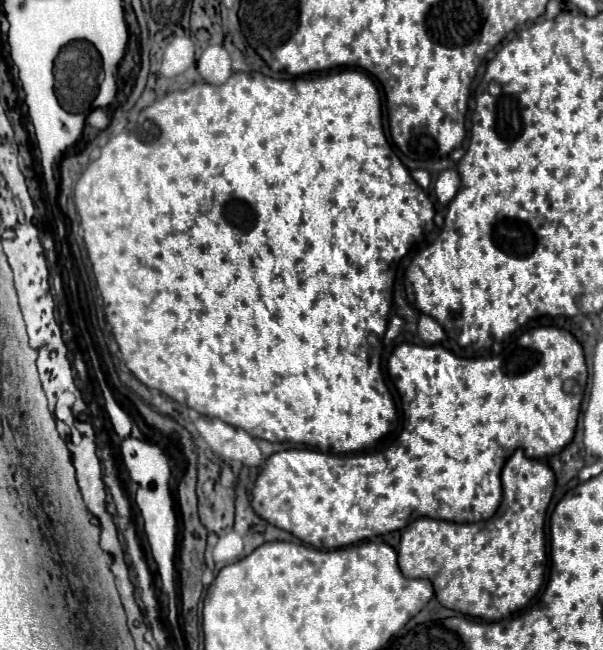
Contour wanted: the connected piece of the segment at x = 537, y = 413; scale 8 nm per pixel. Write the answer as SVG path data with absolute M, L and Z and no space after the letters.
M538 327L532 329L524 335L520 335L514 343L510 343L508 347L504 347L504 351L500 351L498 355L490 355L490 357L480 357L486 359L476 361L476 359L464 359L458 357L454 353L450 353L448 349L444 349L442 345L412 345L412 343L402 343L394 349L394 353L388 359L388 375L400 395L402 401L402 419L404 419L404 429L400 431L398 439L394 445L390 445L386 451L380 453L348 453L348 455L330 455L330 453L320 453L314 449L286 449L286 451L276 451L272 453L256 481L254 481L254 489L252 489L252 509L256 511L256 515L260 515L264 521L272 523L274 527L280 527L292 535L296 535L300 541L305 544L312 545L316 549L338 549L338 547L348 547L354 545L358 541L376 537L376 535L384 535L390 531L398 531L404 529L408 523L420 519L420 517L432 517L432 519L444 519L444 521L454 521L454 523L476 523L476 521L486 521L490 519L502 499L502 483L500 483L500 471L504 461L518 449L522 447L524 453L528 457L546 457L552 455L560 449L564 449L572 437L574 437L574 429L576 429L576 419L578 419L578 411L580 411L580 403L582 403L582 395L584 395L584 387L586 387L586 363L584 363L584 353L580 343L572 337L572 333L558 329L558 327Z

